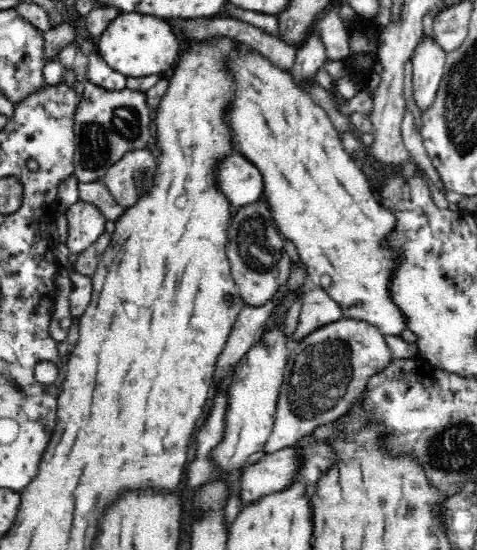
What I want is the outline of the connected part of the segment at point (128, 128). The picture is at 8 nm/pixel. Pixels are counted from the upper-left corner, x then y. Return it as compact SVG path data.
M81 52L76 54L74 65L71 68L74 70L74 78L83 83L83 94L78 100L74 112L74 174L79 178L80 182L89 183L97 180L102 180L107 170L121 160L125 152L131 149L145 149L147 143L152 138L150 133L151 110L149 110L146 94L140 90L131 90L125 88L123 90L109 90L103 88L87 79L86 63L87 57L83 57Z

